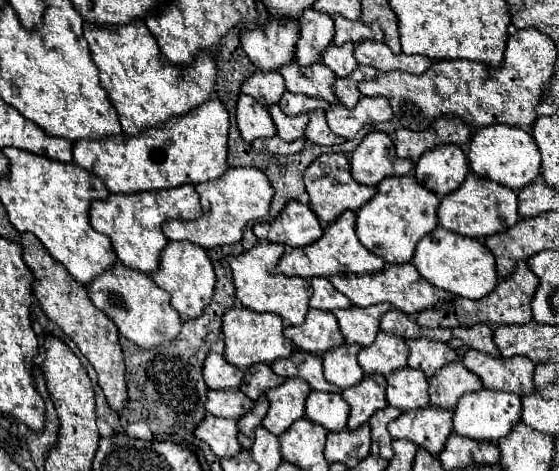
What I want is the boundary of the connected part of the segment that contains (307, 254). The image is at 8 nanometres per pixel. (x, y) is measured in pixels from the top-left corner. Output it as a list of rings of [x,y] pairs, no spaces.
[[[343,211],[335,223],[327,225],[323,237],[299,249],[287,249],[279,259],[277,271],[291,277],[333,277],[337,273],[375,273],[385,267],[383,259],[367,251],[355,235],[355,211]]]

